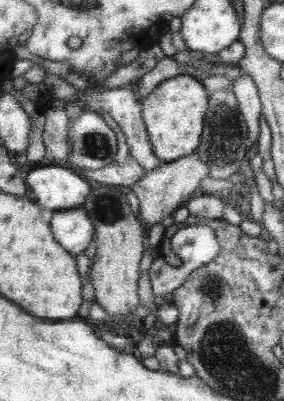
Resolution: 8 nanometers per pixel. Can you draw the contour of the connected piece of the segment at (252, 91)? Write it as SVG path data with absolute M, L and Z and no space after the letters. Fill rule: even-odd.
M244 70L244 75L234 81L234 93L240 99L241 110L244 111L248 120L250 130L252 131L252 140L254 149L259 145L261 137L261 121L264 115L264 103L260 95L260 88L257 81Z

